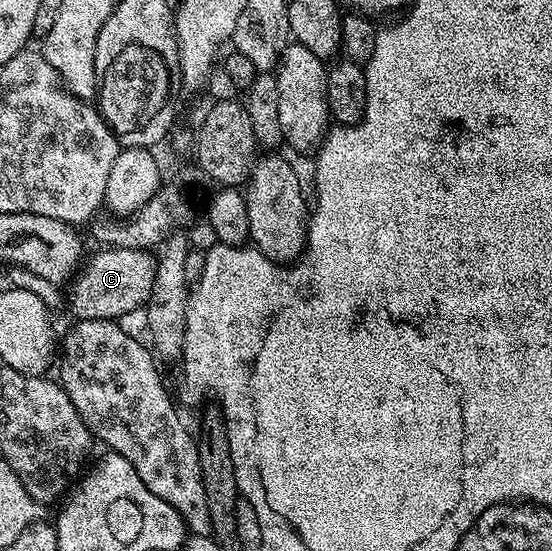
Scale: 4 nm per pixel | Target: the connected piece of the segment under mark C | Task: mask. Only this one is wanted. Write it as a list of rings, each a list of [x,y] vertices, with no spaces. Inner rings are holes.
[[[101,248],[101,253],[89,256],[73,276],[66,293],[66,305],[73,318],[84,320],[123,319],[135,309],[143,310],[154,291],[156,259],[147,249]]]

